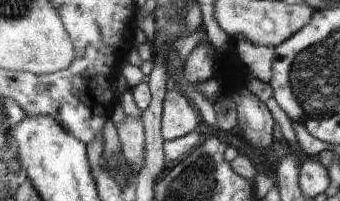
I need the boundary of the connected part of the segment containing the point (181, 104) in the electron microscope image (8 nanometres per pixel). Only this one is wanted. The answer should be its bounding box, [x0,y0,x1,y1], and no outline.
[161,89,198,141]

